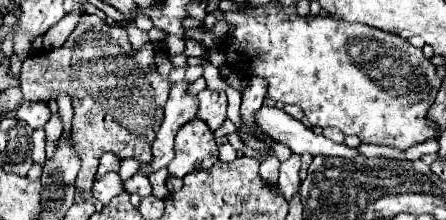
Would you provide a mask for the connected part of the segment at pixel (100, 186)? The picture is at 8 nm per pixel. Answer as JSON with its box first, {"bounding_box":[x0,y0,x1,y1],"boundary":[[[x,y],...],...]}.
{"bounding_box":[92,172,124,204],"boundary":[[[110,172],[110,174],[104,174],[102,178],[98,178],[92,186],[92,194],[98,202],[102,204],[108,204],[114,196],[118,196],[120,192],[124,192],[124,184],[120,180],[120,176],[116,172]]]}

